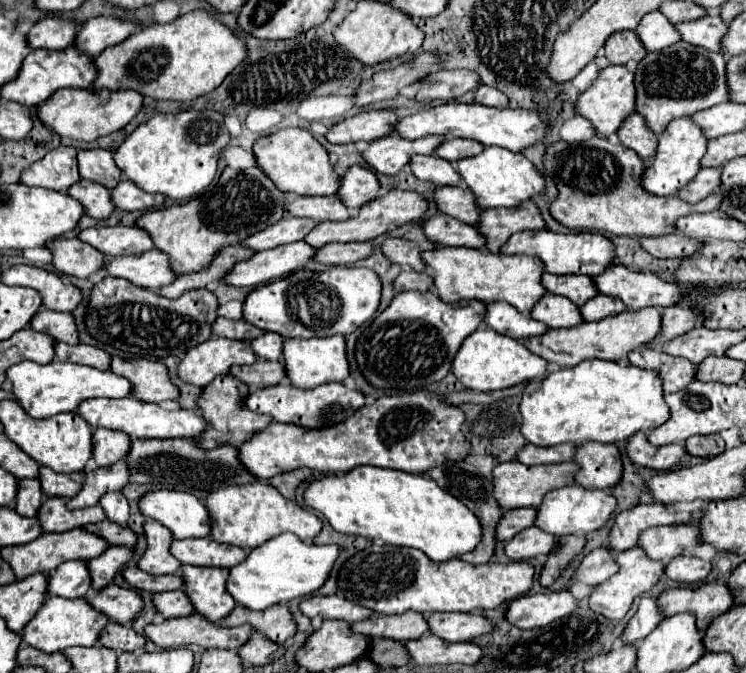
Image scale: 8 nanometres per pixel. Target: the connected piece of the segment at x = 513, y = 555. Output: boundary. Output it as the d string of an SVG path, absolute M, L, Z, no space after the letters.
M528 527L520 531L516 537L512 537L504 551L512 561L520 559L532 559L540 553L550 553L550 549L558 547L558 537L550 537L550 533L542 533L538 527Z

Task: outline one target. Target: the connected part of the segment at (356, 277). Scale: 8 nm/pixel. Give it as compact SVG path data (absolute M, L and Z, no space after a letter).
M328 267L326 271L298 269L272 283L254 287L244 301L244 319L264 331L276 331L284 339L292 337L332 337L350 335L372 319L380 305L382 283L372 269Z

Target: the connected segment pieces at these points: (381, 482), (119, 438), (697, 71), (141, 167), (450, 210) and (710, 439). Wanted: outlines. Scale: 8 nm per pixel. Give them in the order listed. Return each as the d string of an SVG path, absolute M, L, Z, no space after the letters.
M364 465L354 467L346 475L328 475L312 481L304 499L306 505L320 511L338 533L414 547L424 551L432 561L450 561L482 541L478 517L426 475Z
M112 429L94 431L94 459L98 467L114 465L118 459L126 457L130 451L130 437Z
M686 41L670 45L662 51L648 53L636 69L636 111L646 117L648 127L658 135L672 119L690 117L702 109L728 101L730 91L726 85L726 59Z
M186 109L174 115L156 115L138 125L116 149L114 161L122 173L148 193L188 199L202 193L216 177L222 149L230 143L224 115L214 109Z
M464 185L438 187L436 205L442 213L470 225L478 225L480 215L484 213L484 209L478 209L478 205L474 205L474 193L470 193L470 189L466 189Z
M718 433L706 435L706 437L690 437L686 441L686 451L698 457L714 457L714 455L720 455L724 449L726 445Z

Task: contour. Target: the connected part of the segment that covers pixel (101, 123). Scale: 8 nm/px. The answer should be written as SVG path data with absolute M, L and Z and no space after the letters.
M60 89L38 107L38 119L50 127L56 135L74 141L96 141L102 135L110 135L122 129L142 107L142 95L134 91L90 91L90 89Z

